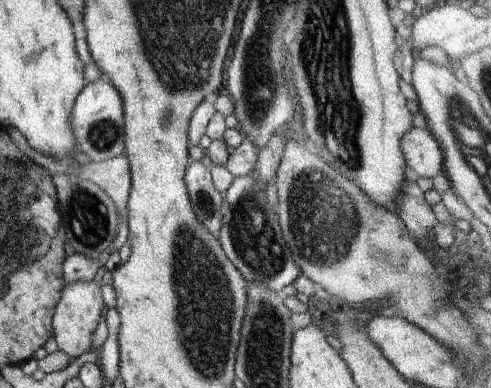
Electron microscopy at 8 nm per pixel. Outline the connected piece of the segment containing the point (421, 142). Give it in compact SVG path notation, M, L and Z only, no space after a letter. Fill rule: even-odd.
M413 126L401 138L401 151L409 172L416 177L432 179L445 170L439 142L428 128Z

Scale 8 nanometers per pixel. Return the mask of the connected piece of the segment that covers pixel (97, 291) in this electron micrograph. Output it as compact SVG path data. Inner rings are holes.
M76 281L68 283L62 289L60 300L55 308L53 316L53 339L62 352L71 357L79 357L91 350L92 334L100 322L100 316L104 314L106 306L102 298L102 283L91 281Z

